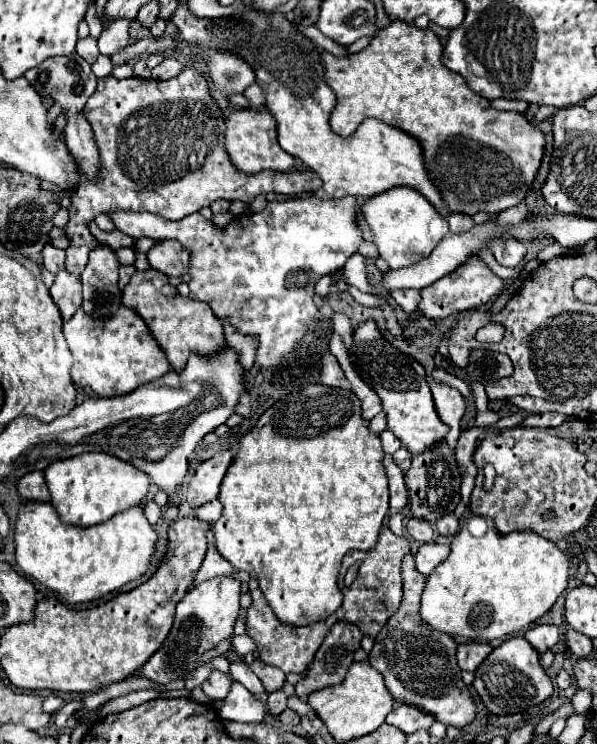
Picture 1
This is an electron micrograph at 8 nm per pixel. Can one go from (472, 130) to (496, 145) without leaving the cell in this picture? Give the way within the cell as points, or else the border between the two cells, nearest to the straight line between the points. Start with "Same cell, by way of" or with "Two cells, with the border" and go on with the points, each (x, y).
Same cell, by way of (485, 138)

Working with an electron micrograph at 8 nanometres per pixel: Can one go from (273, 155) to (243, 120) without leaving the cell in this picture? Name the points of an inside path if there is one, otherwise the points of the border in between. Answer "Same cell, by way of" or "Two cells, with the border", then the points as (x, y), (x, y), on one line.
Same cell, by way of (264, 148)

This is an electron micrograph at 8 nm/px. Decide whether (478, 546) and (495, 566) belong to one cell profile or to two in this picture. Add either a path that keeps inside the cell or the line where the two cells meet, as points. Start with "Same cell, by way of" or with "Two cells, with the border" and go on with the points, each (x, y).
Same cell, by way of (489, 559)

